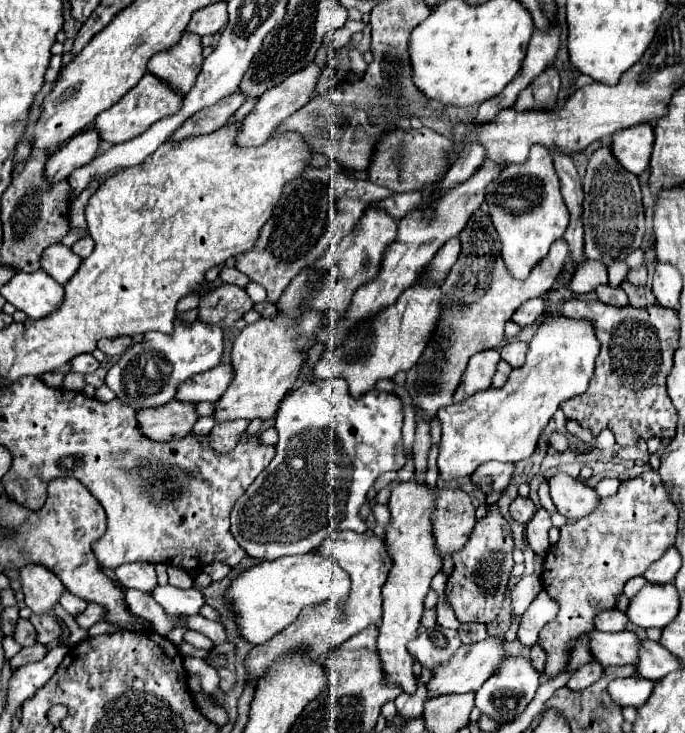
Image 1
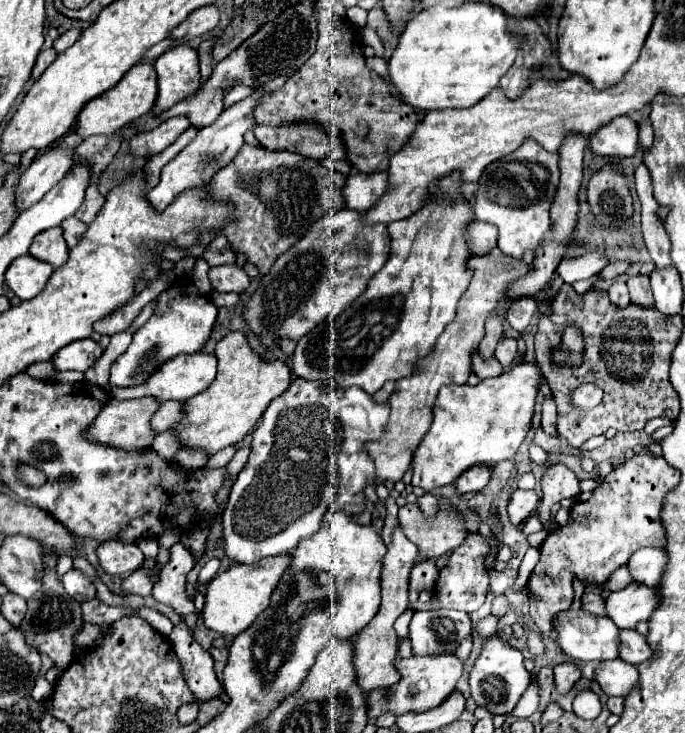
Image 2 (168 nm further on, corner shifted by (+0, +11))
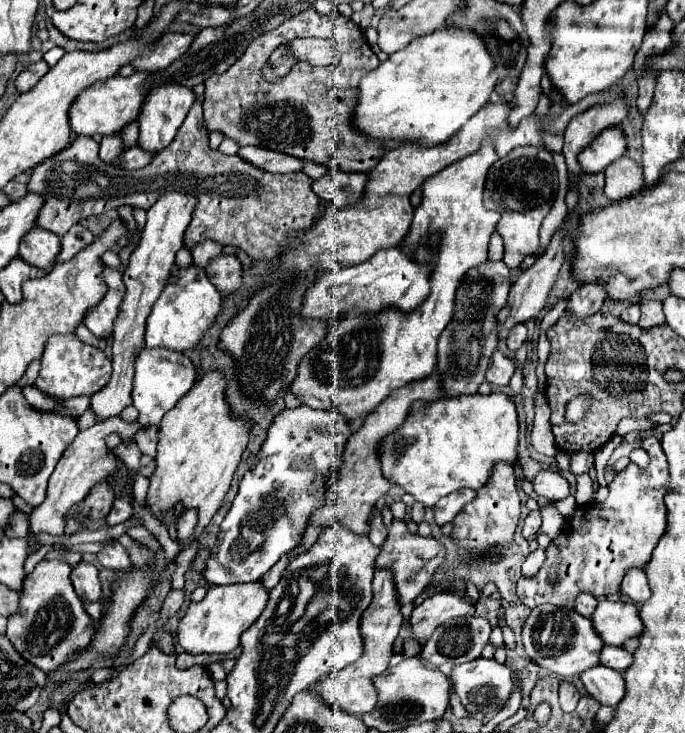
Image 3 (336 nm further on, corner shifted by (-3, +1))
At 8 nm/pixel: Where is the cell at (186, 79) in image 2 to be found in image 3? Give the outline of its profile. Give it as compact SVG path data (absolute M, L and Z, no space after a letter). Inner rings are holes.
M155 86L139 116L139 148L151 154L165 150L177 136L193 100L193 90L185 86Z

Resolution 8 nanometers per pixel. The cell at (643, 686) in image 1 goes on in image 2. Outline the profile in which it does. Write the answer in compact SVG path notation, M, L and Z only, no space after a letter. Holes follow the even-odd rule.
M616 658L602 662L596 668L596 682L608 696L628 696L638 684L638 668Z

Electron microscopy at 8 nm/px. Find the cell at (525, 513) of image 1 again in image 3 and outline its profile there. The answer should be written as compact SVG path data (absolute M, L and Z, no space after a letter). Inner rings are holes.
M529 512L529 516L523 520L523 530L521 530L521 534L523 534L527 540L531 540L531 538L537 536L539 528L541 528L541 516L539 516L539 512Z

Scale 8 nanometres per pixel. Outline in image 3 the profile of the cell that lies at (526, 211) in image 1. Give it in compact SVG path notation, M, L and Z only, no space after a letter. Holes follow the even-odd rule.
M523 146L507 154L507 158L497 160L487 176L487 196L485 204L501 214L495 230L505 242L505 258L509 268L519 268L525 256L539 248L539 228L543 218L549 214L557 196L557 170L553 164L553 154L541 146Z

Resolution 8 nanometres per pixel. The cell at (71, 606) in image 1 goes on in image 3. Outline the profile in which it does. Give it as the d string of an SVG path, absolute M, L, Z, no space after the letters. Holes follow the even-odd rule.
M79 562L71 572L71 582L81 600L101 600L101 582L93 564Z

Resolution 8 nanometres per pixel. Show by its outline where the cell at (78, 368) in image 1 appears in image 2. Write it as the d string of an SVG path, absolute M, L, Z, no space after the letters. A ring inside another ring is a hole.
M88 338L88 340L78 340L76 344L68 344L68 348L62 348L60 352L56 352L52 362L58 370L86 372L100 358L102 352L104 350L100 348L100 344Z

